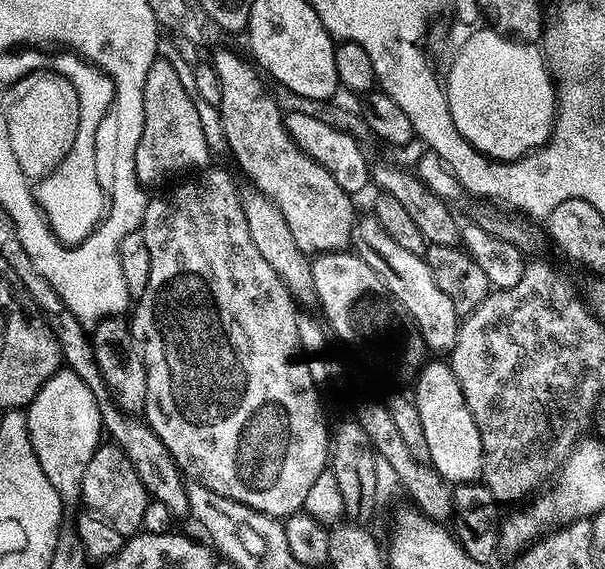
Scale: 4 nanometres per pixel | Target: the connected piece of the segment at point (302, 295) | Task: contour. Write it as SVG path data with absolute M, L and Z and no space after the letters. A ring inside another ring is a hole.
M249 181L243 182L238 189L239 201L242 211L246 216L247 228L250 237L253 238L254 245L257 246L258 253L262 255L270 267L278 273L288 291L297 299L301 305L311 305L316 303L316 290L314 289L314 277L311 258L307 252L298 249L294 237L291 236L290 225L286 222L286 217L282 216L282 211L278 209L268 195Z

